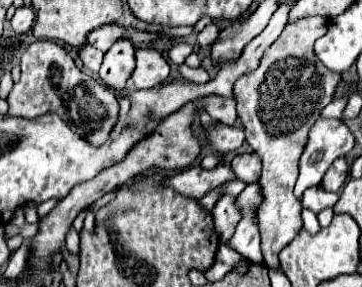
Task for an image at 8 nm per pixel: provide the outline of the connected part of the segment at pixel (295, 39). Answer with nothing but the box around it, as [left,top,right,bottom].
[234,16,340,270]

